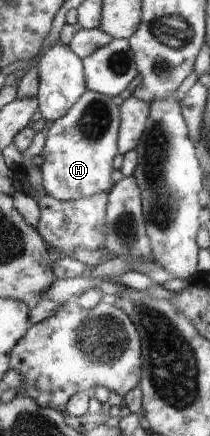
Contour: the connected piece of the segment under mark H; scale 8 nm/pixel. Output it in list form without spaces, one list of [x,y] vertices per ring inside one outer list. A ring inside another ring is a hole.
[[[86,90],[68,114],[56,119],[45,147],[40,153],[44,163],[39,166],[42,188],[59,201],[72,201],[94,195],[108,195],[113,190],[114,170],[112,160],[116,156],[116,136],[121,126],[118,106],[108,95]]]

